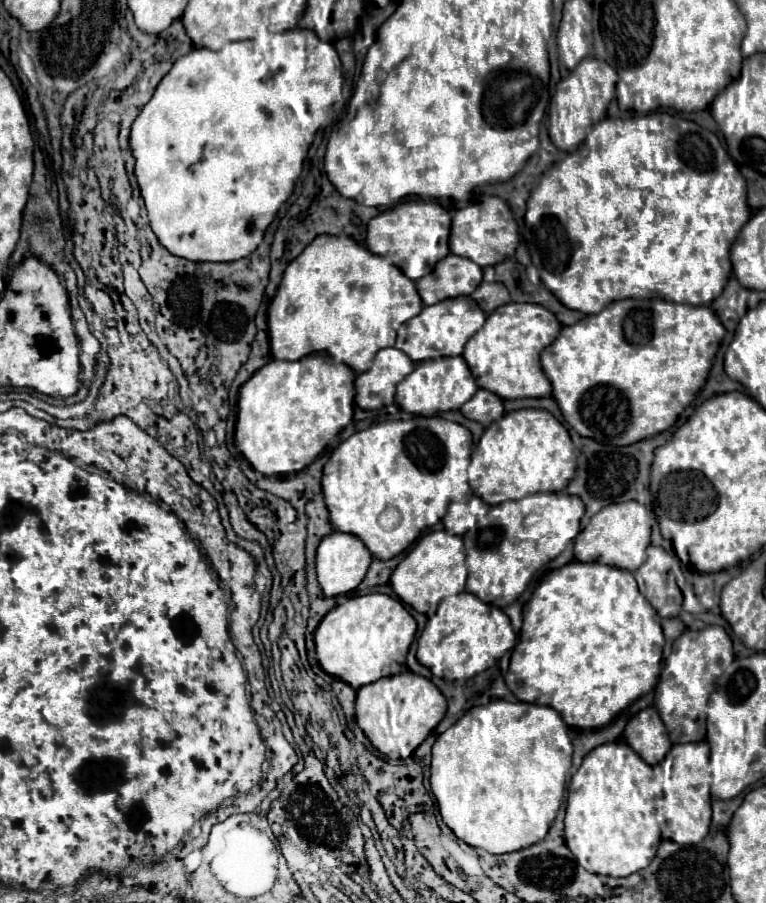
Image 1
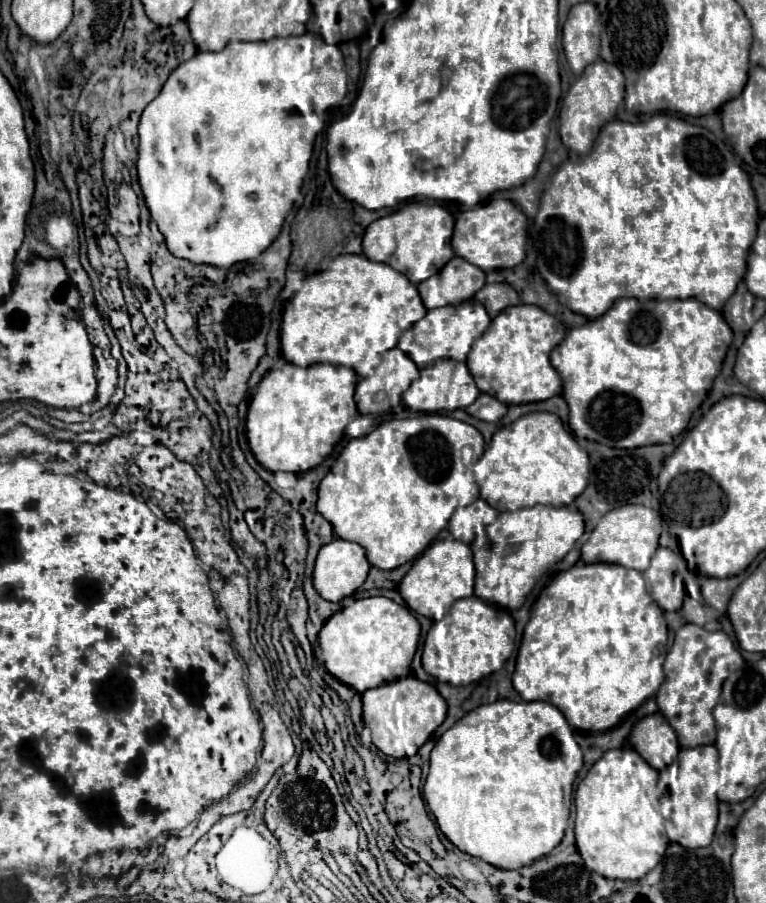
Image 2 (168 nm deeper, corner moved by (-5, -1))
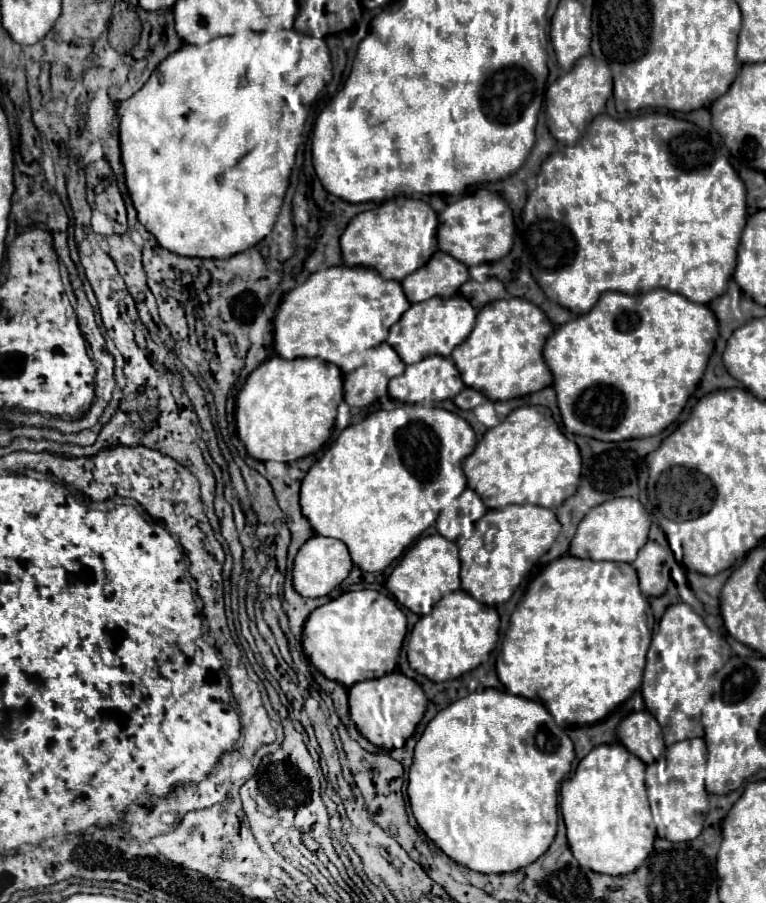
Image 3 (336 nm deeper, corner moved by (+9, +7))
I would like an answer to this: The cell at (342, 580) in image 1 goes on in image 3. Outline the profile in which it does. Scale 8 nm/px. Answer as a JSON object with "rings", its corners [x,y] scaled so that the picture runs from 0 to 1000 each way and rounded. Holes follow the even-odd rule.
{"rings":[[[410,592],[392,606],[392,610],[384,619],[381,646],[384,646],[384,652],[394,661],[423,661],[454,639],[457,630],[460,630],[460,619],[457,619],[454,606],[446,599]]]}

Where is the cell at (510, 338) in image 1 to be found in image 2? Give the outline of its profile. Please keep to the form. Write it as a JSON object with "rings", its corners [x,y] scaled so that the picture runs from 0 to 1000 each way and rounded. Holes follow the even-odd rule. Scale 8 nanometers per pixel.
{"rings":[[[671,338],[645,351],[637,367],[619,378],[608,404],[624,431],[661,449],[710,444],[734,433],[734,422],[718,404],[718,389],[736,371],[739,362],[710,342],[700,338]]]}

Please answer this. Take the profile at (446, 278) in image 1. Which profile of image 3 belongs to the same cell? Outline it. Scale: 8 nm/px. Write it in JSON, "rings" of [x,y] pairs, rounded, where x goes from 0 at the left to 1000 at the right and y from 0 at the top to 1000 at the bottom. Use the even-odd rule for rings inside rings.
{"rings":[[[569,278],[569,280],[564,282],[564,287],[559,289],[559,293],[548,296],[543,302],[535,302],[535,305],[525,311],[525,320],[527,320],[527,324],[530,324],[530,329],[533,329],[535,336],[548,336],[548,333],[564,331],[567,327],[572,327],[572,329],[590,329],[590,327],[598,324],[601,316],[603,316],[606,311],[611,311],[611,309],[614,309],[614,307],[611,307],[611,296],[608,296],[606,291],[595,289],[593,285],[587,285],[587,282],[580,280],[580,278]]]}

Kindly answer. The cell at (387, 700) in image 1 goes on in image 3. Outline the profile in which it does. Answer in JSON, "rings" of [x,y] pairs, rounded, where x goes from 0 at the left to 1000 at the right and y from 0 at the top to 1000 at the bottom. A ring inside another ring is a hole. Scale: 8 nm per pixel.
{"rings":[[[509,745],[496,752],[473,754],[457,761],[457,792],[467,810],[496,829],[518,829],[529,825],[543,803],[556,790],[556,770],[551,761],[525,745]]]}

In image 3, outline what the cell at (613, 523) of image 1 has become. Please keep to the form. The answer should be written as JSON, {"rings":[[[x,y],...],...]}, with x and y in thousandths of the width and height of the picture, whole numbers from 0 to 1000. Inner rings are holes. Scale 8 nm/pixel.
{"rings":[[[804,550],[781,561],[773,561],[770,568],[757,577],[755,588],[744,604],[744,615],[775,621],[815,621],[825,623],[833,610],[846,599],[849,570],[843,561],[828,550]]]}

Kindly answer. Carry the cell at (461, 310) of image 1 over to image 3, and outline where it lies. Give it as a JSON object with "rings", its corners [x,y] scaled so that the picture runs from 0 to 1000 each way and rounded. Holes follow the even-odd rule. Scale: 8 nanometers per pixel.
{"rings":[[[564,329],[551,336],[540,336],[508,365],[504,379],[517,386],[527,402],[546,402],[561,393],[587,395],[590,386],[601,382],[616,367],[621,344],[606,329]]]}

